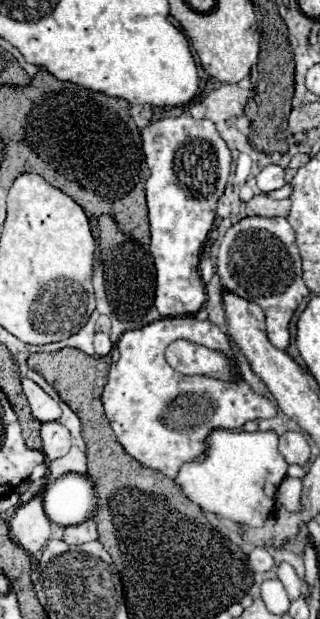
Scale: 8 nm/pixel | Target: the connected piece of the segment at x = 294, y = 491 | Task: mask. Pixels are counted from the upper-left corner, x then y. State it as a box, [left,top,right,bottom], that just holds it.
[276,478,302,512]

